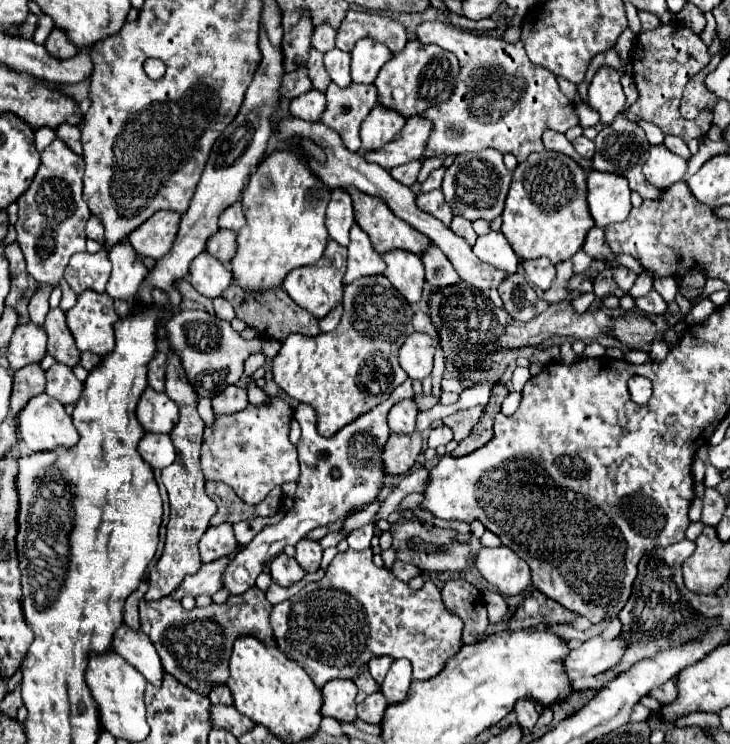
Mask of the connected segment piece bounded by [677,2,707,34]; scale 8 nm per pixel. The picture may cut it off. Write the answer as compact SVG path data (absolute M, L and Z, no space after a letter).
M691 2L677 14L677 20L683 22L685 26L689 26L695 34L701 34L705 30L705 26L707 26L703 12L695 4L691 4Z

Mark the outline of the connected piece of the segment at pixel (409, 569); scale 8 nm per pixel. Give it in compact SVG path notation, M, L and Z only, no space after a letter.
M397 560L397 562L393 564L391 572L393 572L399 580L403 580L403 582L409 582L411 578L415 578L415 576L421 574L421 570L419 570L417 566L413 566L413 564L405 564L405 562L401 562L401 560Z

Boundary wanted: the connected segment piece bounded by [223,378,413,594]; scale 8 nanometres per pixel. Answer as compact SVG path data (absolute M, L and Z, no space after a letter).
M407 378L401 386L397 386L391 398L387 398L387 402L381 402L367 414L359 416L355 422L339 430L339 434L335 434L333 438L323 438L317 434L317 416L311 406L299 404L295 408L293 416L301 424L301 440L297 442L301 474L299 474L297 492L293 498L295 504L283 516L283 520L279 520L277 524L265 526L247 546L243 546L243 550L227 566L227 572L223 576L223 586L231 594L247 592L255 584L255 578L261 574L263 566L271 562L277 554L281 554L287 544L295 546L313 528L327 526L335 522L337 518L345 518L347 512L353 510L355 506L375 500L381 488L381 482L385 480L381 450L389 438L387 414L395 402L401 402L405 398L413 398L411 378Z

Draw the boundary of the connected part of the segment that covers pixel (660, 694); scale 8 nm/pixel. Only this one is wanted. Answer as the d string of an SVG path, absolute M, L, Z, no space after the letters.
M671 678L663 686L655 688L649 696L657 698L661 704L671 704L671 700L677 698L676 678Z

